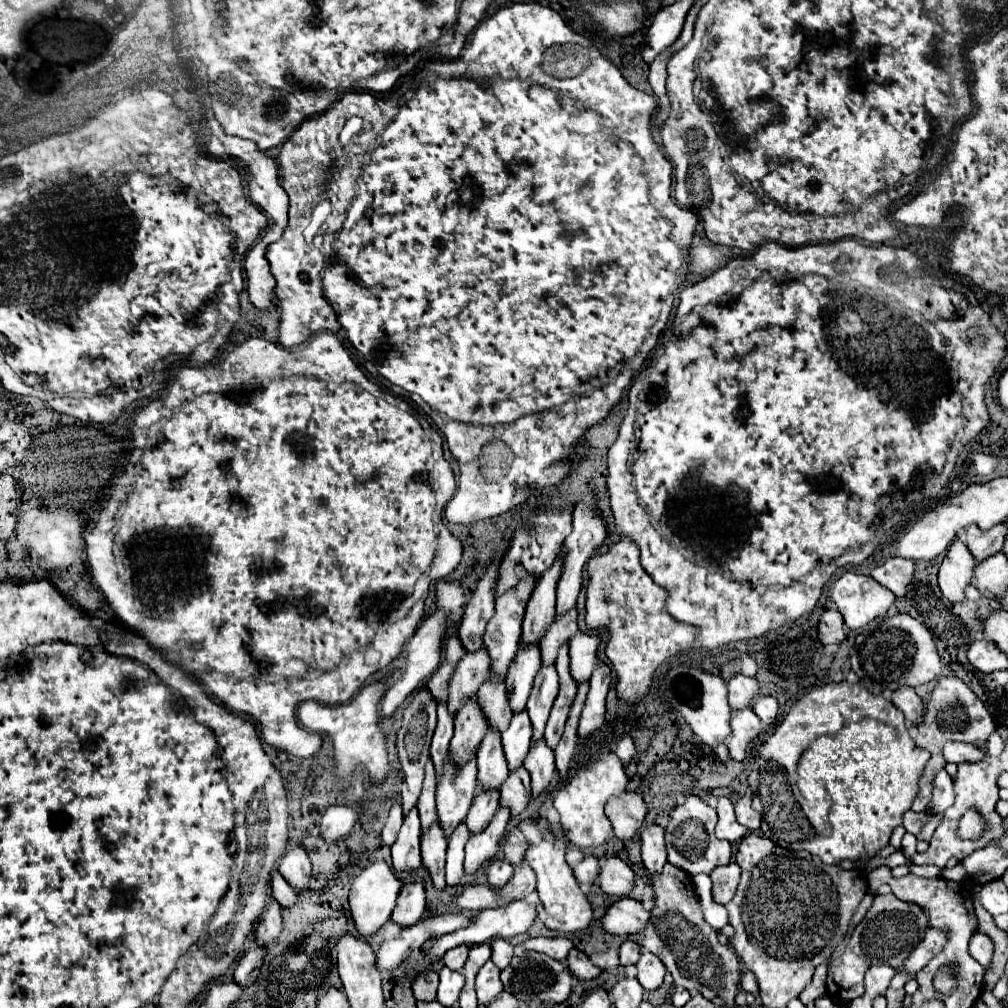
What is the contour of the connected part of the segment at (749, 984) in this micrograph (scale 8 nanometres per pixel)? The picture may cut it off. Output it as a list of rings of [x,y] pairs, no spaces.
[[[745,972],[743,974],[743,978],[741,978],[741,988],[745,990],[745,992],[751,992],[751,994],[759,994],[759,988],[757,988],[757,978],[755,978],[755,974],[753,972]]]

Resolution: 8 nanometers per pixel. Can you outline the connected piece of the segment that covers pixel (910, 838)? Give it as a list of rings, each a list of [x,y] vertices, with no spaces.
[[[908,832],[903,836],[901,849],[907,860],[914,855],[917,841],[916,836]]]

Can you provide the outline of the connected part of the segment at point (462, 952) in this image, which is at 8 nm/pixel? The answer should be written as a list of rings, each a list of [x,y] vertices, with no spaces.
[[[455,946],[455,950],[449,950],[445,954],[445,958],[443,958],[445,966],[451,970],[461,970],[465,966],[467,952],[469,952],[469,946]]]

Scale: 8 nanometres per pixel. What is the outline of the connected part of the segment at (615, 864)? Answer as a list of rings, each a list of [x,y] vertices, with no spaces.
[[[613,856],[613,858],[607,858],[601,862],[599,886],[609,896],[625,898],[631,894],[631,890],[635,886],[635,874],[621,858]]]

